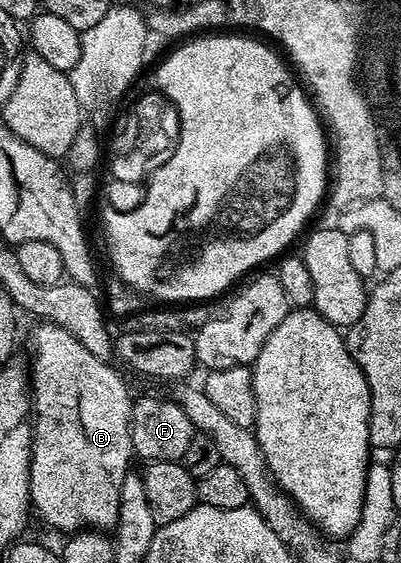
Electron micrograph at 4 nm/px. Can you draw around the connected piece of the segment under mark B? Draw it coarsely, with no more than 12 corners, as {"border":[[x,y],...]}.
{"border":[[33,330],[29,501],[109,532],[134,399],[71,332]]}

